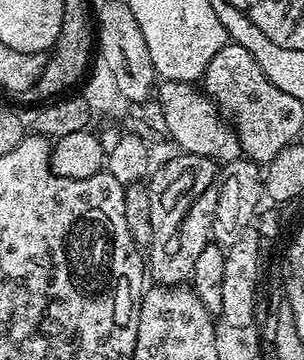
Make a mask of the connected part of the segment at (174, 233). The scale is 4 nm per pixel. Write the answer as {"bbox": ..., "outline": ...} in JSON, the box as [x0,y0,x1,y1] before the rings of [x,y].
{"bbox":[146,152,218,286],"outline":[[[176,152],[160,167],[151,171],[147,179],[150,194],[150,242],[146,247],[146,274],[158,286],[183,286],[194,272],[194,264],[202,248],[210,244],[212,225],[214,224],[214,208],[218,208],[218,163],[213,158],[203,158],[183,152]]]}

